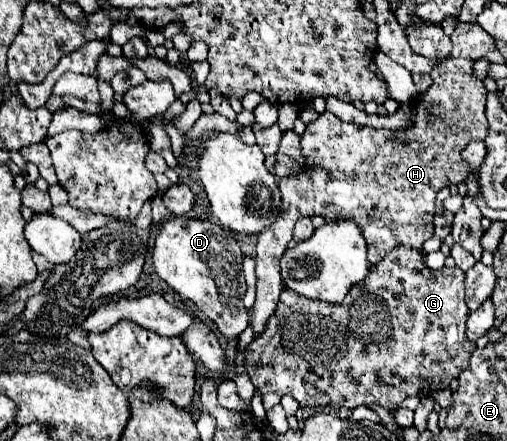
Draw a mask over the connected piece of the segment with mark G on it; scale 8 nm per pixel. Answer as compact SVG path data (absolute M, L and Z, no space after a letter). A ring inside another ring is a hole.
M396 246L396 250L388 252L384 256L384 260L380 264L376 264L368 278L360 284L354 286L342 304L328 304L328 302L316 302L310 298L304 298L300 294L296 294L294 290L290 290L288 286L284 286L276 312L274 316L268 320L264 334L260 334L258 338L254 338L246 348L244 348L244 368L252 380L252 384L260 390L260 392L276 392L280 396L288 394L292 398L296 398L300 402L300 406L344 406L344 408L354 408L354 406L372 406L378 404L386 410L396 410L396 406L402 404L402 400L406 400L408 396L414 394L434 394L438 388L448 388L450 382L454 378L460 376L460 372L468 366L468 358L472 354L472 342L466 336L466 316L468 316L468 306L465 302L465 285L464 272L460 268L440 268L440 270L430 270L422 264L420 254L416 254L416 250L408 250L408 246Z

